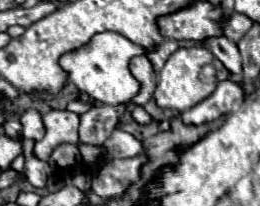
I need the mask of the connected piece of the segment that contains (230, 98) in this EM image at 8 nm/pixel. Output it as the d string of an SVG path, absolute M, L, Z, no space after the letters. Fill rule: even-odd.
M223 80L217 84L215 92L207 96L203 102L193 106L191 110L181 112L181 118L185 124L203 124L217 120L219 116L229 114L235 108L235 102L243 98L243 86L231 80Z

